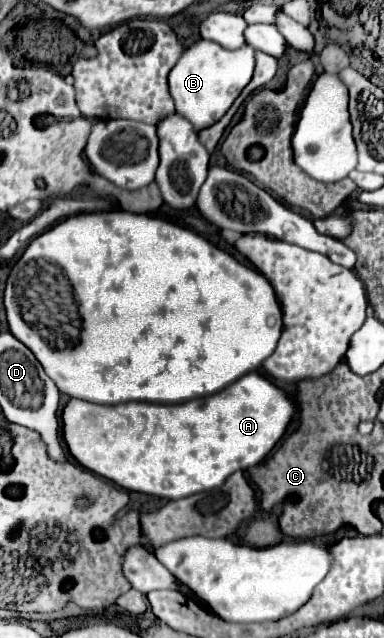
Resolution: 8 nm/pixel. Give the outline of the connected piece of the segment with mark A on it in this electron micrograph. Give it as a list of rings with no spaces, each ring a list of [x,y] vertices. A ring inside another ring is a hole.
[[[259,372],[245,374],[225,390],[189,400],[183,404],[129,402],[117,406],[97,406],[71,398],[63,408],[63,438],[71,456],[87,470],[113,480],[125,490],[159,498],[185,498],[197,492],[219,488],[233,472],[259,464],[285,434],[295,414],[295,404]]]

